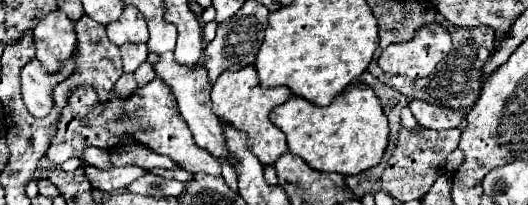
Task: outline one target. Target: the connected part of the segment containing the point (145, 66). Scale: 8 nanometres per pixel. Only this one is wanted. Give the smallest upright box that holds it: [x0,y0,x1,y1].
[134,63,154,87]

